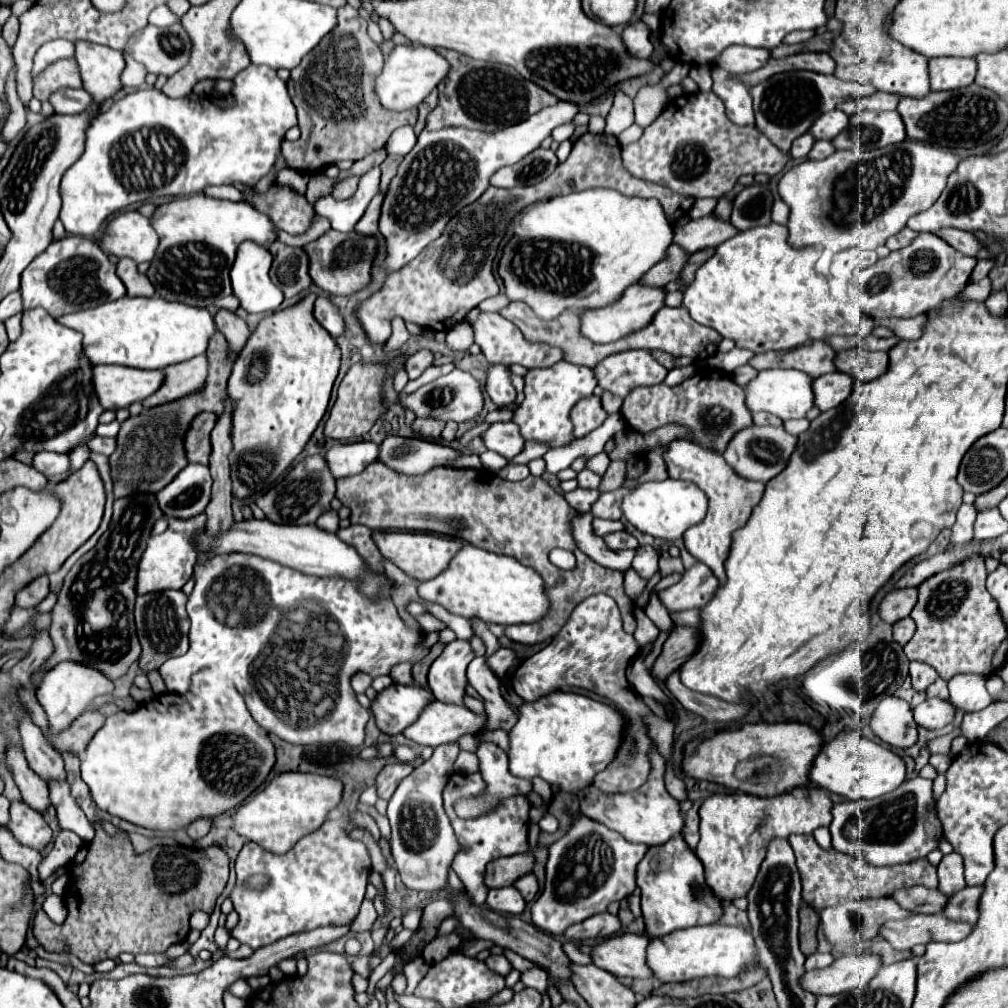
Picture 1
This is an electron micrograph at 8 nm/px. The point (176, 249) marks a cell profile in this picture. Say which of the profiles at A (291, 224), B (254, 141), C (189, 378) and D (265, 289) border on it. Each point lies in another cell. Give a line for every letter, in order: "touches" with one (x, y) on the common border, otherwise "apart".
A: touches (260, 212)
B: touches (187, 195)
C: apart
D: touches (235, 256)

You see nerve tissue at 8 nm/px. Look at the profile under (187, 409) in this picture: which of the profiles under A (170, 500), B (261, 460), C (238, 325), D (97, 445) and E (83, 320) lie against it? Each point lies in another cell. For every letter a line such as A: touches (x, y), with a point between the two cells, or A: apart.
A: touches (172, 479)
B: touches (230, 375)
C: touches (226, 340)
D: touches (113, 448)
E: touches (208, 341)

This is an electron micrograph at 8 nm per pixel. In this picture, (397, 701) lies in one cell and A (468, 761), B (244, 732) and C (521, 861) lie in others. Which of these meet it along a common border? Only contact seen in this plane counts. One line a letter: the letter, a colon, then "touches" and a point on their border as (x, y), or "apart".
A: apart
B: apart
C: apart

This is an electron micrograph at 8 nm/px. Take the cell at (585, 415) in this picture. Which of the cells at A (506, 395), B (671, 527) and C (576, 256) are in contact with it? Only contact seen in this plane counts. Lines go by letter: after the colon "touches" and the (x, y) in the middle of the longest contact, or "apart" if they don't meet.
A: apart
B: apart
C: apart

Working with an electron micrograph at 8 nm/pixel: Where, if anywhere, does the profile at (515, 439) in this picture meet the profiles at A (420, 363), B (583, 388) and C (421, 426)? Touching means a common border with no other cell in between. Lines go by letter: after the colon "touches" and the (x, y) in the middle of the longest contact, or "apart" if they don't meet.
A: apart
B: touches (519, 429)
C: apart

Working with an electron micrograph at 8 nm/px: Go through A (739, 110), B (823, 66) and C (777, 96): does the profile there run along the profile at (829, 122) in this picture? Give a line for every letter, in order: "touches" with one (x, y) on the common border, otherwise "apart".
A: apart
B: apart
C: touches (819, 116)

